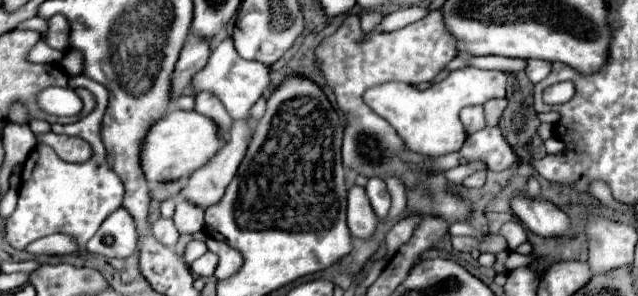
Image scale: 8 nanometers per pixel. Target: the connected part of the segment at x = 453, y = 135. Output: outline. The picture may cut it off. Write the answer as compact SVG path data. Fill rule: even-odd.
M461 68L451 72L443 82L427 88L415 90L411 84L403 82L389 82L365 92L367 106L383 116L401 136L405 146L411 152L425 154L425 156L439 156L461 150L467 132L459 120L461 108L485 104L493 98L505 98L507 76L501 70L479 70L479 68Z

